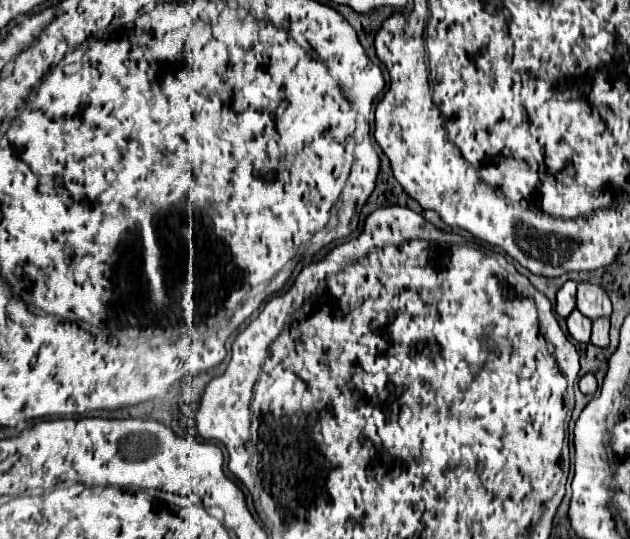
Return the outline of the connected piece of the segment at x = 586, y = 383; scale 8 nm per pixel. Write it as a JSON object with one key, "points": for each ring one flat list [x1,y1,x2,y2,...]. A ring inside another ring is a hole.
{"points":[[586,373,580,377,580,391,584,395,594,395,596,387,598,387,598,383,596,383,596,377,592,373]]}

